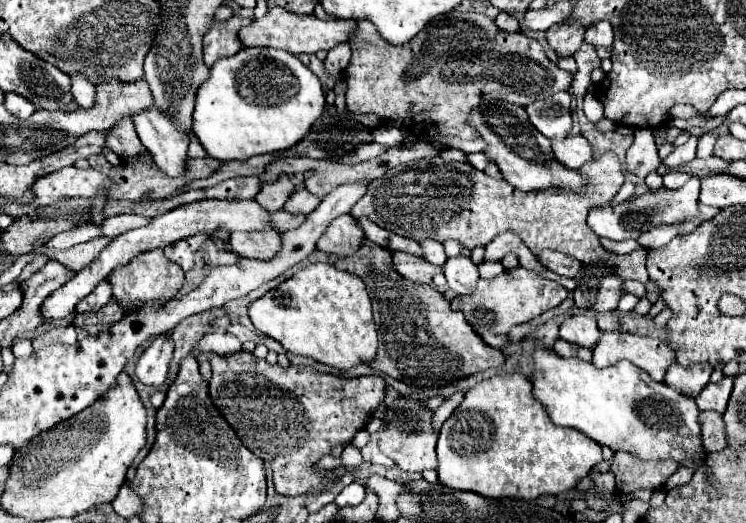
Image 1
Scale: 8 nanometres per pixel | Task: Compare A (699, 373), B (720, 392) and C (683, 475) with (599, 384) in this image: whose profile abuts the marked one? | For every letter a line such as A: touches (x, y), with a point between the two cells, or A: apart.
A: touches (678, 390)
B: touches (696, 404)
C: touches (687, 467)

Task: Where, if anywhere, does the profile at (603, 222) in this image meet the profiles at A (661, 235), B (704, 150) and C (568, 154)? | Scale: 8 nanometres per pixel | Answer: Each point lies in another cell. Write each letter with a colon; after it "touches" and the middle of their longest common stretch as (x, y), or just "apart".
A: touches (655, 226)
B: apart
C: apart

